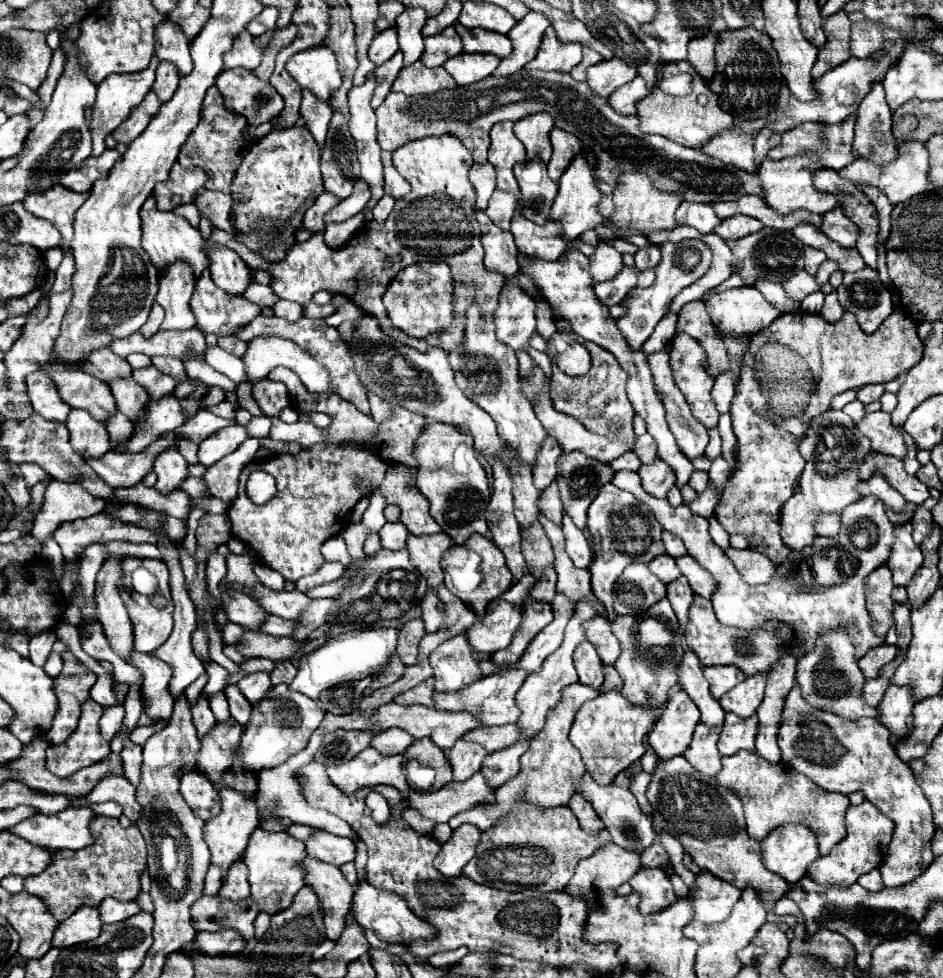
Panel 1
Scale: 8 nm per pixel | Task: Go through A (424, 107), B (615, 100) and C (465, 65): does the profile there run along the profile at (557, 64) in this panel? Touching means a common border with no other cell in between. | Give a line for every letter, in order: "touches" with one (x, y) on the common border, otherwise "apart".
A: touches (547, 70)
B: apart
C: apart

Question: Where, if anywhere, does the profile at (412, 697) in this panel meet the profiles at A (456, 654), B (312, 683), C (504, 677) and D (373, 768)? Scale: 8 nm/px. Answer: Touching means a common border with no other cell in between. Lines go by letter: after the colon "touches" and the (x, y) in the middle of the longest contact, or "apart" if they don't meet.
A: touches (433, 683)
B: apart
C: touches (432, 698)
D: apart

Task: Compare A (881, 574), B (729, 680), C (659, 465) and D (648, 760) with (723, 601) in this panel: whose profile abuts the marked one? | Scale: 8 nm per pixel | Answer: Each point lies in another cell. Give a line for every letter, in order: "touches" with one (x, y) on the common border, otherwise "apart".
A: touches (865, 603)
B: apart
C: touches (645, 490)
D: apart

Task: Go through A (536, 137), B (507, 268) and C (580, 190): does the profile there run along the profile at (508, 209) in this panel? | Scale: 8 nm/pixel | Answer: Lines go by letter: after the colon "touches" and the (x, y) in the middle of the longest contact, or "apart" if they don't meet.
A: apart
B: touches (495, 223)
C: apart

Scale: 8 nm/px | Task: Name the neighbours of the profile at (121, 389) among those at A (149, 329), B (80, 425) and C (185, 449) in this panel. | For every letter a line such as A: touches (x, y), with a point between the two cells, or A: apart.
A: apart
B: apart
C: apart

